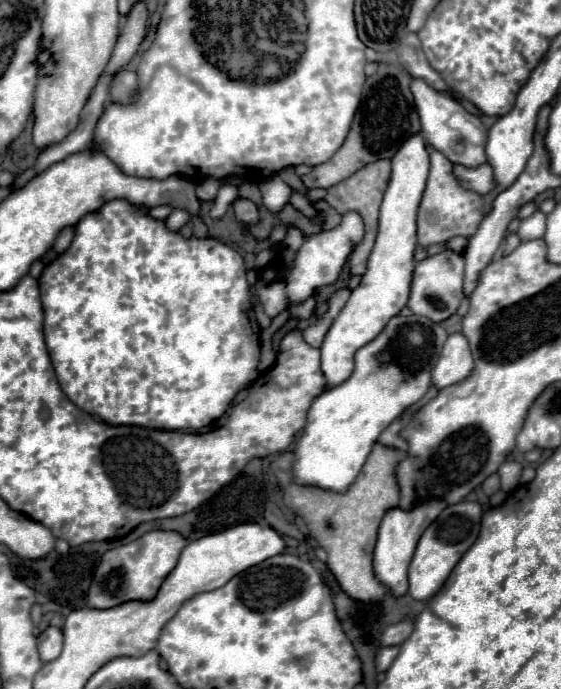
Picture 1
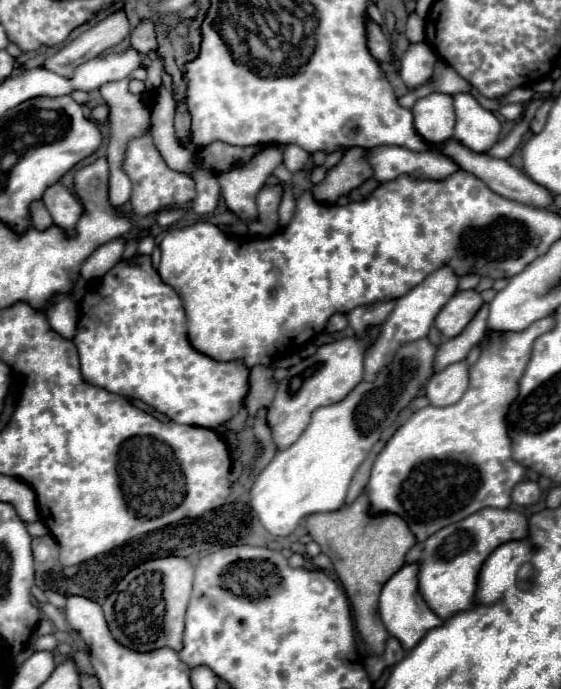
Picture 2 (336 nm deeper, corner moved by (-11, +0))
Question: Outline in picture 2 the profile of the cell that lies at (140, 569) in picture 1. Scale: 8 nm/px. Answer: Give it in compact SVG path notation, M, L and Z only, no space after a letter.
M174 555L144 561L136 569L128 571L102 605L114 639L134 651L152 651L158 647L180 651L192 581L194 565L186 557Z

